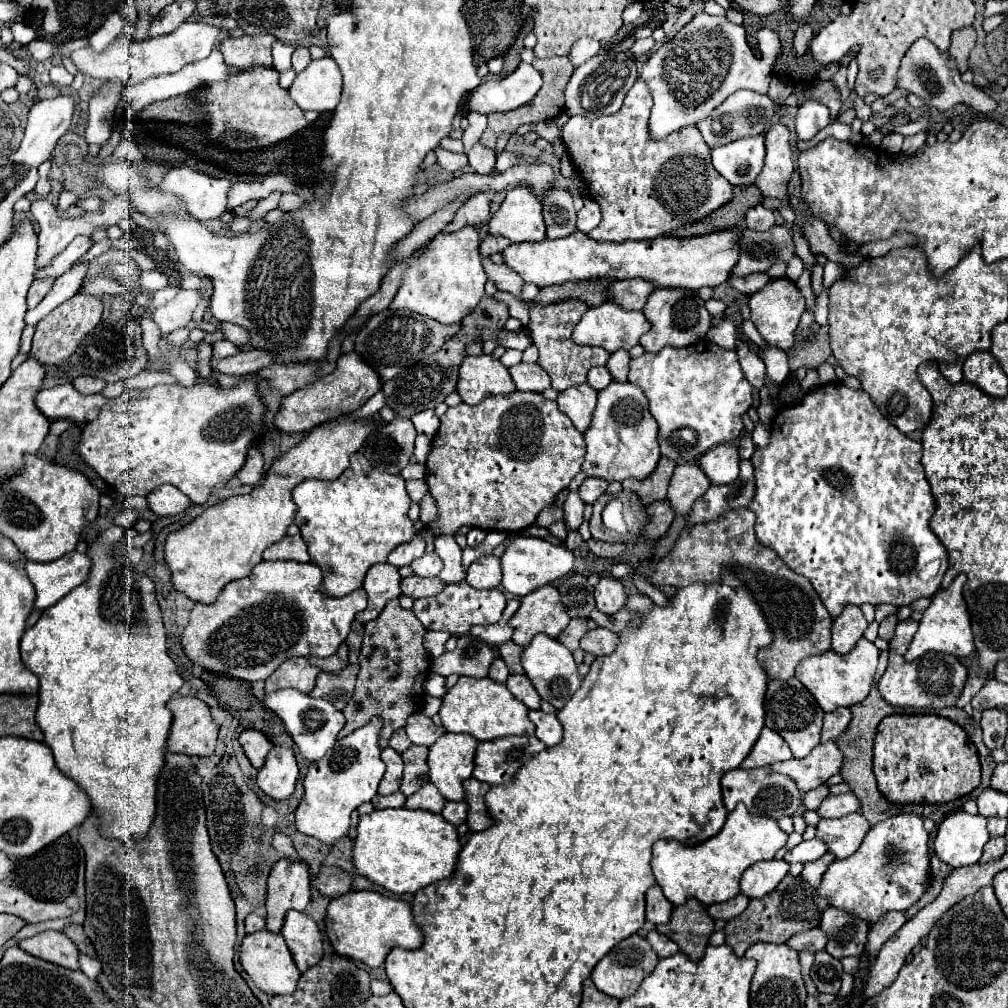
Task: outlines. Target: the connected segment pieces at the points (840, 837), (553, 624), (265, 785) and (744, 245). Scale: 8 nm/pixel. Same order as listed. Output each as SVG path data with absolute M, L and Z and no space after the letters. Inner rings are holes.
M860 812L842 818L822 818L816 826L816 838L824 840L836 858L848 858L860 848L868 828L870 824Z
M542 586L522 598L520 608L510 618L514 628L512 640L520 646L528 646L536 634L548 634L556 638L570 622L570 616L560 602L560 592L556 586Z
M276 746L266 758L262 770L258 770L256 782L272 800L288 800L298 780L298 764L292 748Z
M774 226L770 230L744 230L740 240L740 260L734 266L734 276L766 272L774 262L790 262L794 256L792 228Z

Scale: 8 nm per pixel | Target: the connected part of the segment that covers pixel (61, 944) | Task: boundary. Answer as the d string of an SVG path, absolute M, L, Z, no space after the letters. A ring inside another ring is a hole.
M46 930L46 932L42 932L34 938L22 940L20 948L26 950L28 954L36 956L36 958L44 958L46 962L58 964L62 968L80 970L80 966L78 966L80 950L76 948L76 944L64 932Z

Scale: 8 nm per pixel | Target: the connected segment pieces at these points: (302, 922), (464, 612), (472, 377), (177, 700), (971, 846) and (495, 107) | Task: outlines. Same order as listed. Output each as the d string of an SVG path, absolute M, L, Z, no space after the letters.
M288 910L288 916L284 918L282 936L286 938L286 944L300 972L306 972L310 966L320 962L324 954L322 934L316 922L306 912Z
M466 580L460 584L446 584L438 596L428 596L414 600L414 614L424 624L426 630L444 630L452 636L468 634L476 624L494 624L500 620L502 610L506 608L506 596L502 590L476 590Z
M488 354L464 358L460 366L458 394L466 404L478 404L486 396L510 394L512 390L516 390L516 384L500 360Z
M174 696L166 706L174 714L168 738L170 750L186 756L212 756L218 726L206 702L194 696Z
M960 810L940 822L934 838L934 852L952 868L970 866L980 860L988 838L990 834L986 830L986 818Z
M520 62L520 66L506 78L488 80L474 88L468 98L468 108L478 114L508 112L530 102L540 86L540 72L532 64Z

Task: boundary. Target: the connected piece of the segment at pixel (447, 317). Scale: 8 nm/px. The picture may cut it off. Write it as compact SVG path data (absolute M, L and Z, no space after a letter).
M468 226L452 234L434 236L430 246L424 248L422 256L418 256L412 266L404 272L402 286L394 296L390 308L392 310L412 310L442 324L456 324L468 316L484 296L486 272L480 262L480 238L476 228Z

